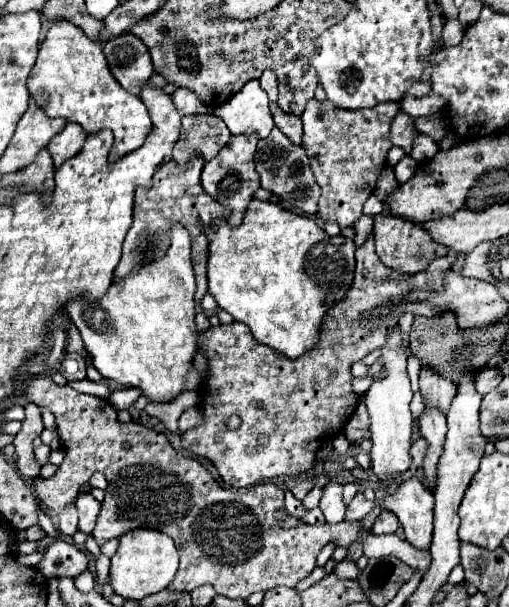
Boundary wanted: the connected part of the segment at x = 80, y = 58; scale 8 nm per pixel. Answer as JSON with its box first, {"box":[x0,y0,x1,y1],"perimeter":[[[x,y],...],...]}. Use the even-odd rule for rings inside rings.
{"box":[28,20,152,160],"perimeter":[[[56,20],[50,24],[28,80],[28,90],[50,118],[64,116],[68,122],[80,124],[88,134],[110,128],[114,132],[114,146],[110,150],[112,160],[140,148],[152,130],[144,102],[120,88],[110,74],[102,44],[88,40],[86,34],[68,20]]]}

